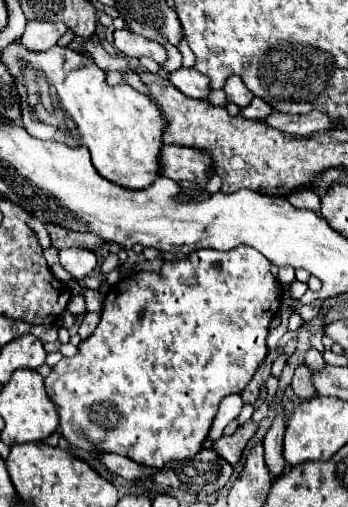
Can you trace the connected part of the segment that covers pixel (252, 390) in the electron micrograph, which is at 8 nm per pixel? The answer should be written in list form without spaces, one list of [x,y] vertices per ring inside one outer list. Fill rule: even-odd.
[[[266,358],[266,360],[260,364],[260,368],[256,370],[254,378],[250,380],[250,384],[240,392],[244,404],[254,404],[254,402],[260,398],[260,390],[262,390],[262,386],[266,384],[266,380],[268,380],[268,376],[270,376],[270,366],[272,366],[272,362]]]

